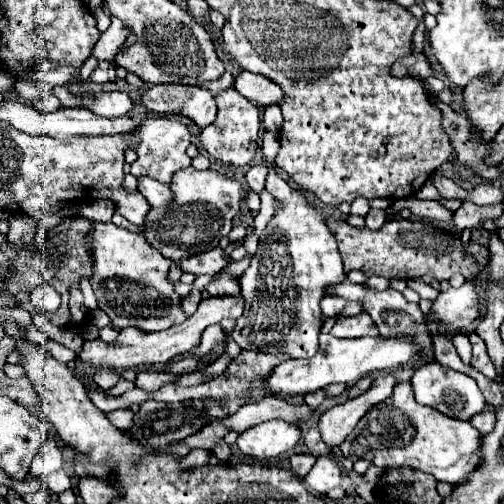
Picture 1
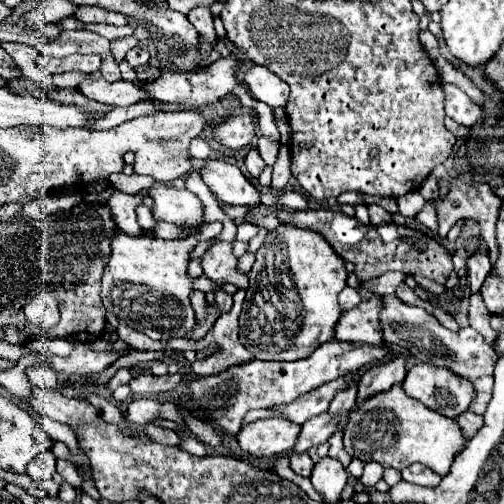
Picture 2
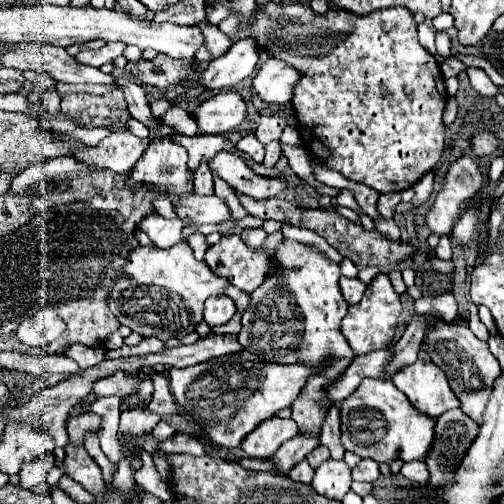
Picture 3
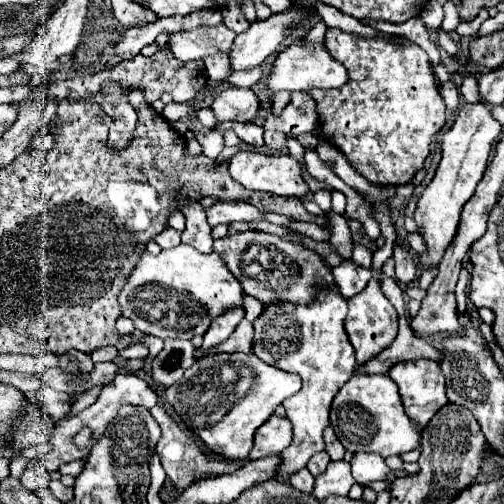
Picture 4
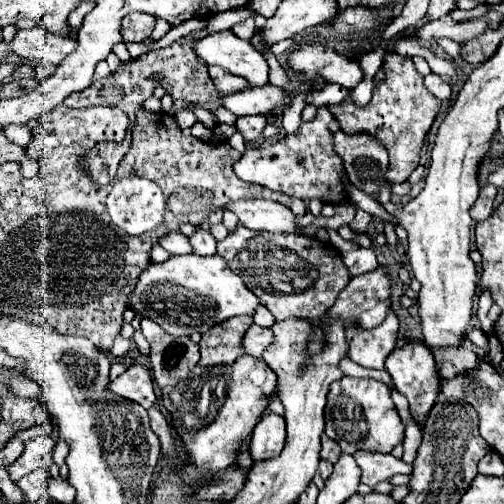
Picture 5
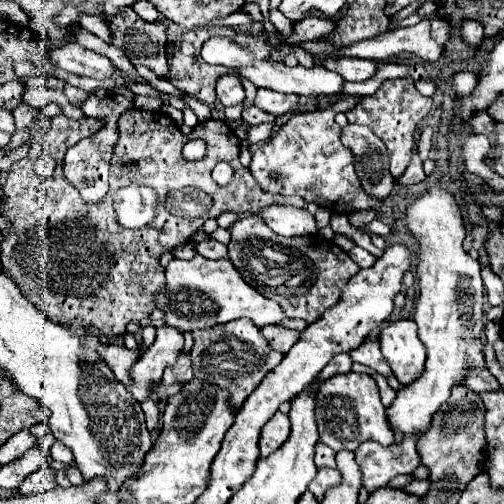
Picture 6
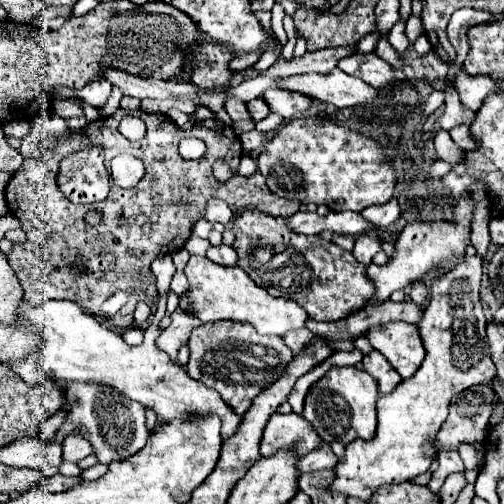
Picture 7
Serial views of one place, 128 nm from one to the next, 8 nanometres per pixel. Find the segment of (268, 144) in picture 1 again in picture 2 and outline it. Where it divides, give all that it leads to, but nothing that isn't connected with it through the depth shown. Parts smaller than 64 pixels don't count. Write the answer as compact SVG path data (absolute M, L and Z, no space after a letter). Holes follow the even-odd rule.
M261 136L258 138L258 144L256 144L256 148L258 148L260 156L264 158L264 162L272 166L272 164L276 162L276 154L278 154L281 145L282 143L280 141L276 141L270 137ZM282 224L278 230L272 230L268 232L264 244L260 246L260 250L256 252L256 262L252 266L252 272L250 272L250 286L246 288L246 300L244 300L244 306L242 306L242 314L240 314L240 342L246 346L248 352L252 352L254 358L258 360L286 360L286 350L316 350L322 342L330 342L334 340L334 328L336 328L336 322L342 314L342 308L338 304L338 294L342 292L342 288L346 286L346 266L344 266L344 260L340 256L336 256L336 252L332 250L332 246L316 232L312 230L302 230L302 228L294 228L290 224Z

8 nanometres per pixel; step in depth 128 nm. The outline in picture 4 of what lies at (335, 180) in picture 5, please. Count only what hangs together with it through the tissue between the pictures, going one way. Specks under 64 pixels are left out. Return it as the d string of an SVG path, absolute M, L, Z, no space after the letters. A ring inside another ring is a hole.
M238 152L230 158L228 170L242 186L250 190L262 190L276 196L296 196L304 198L310 194L310 186L302 176L302 162L290 154L262 154L262 152Z

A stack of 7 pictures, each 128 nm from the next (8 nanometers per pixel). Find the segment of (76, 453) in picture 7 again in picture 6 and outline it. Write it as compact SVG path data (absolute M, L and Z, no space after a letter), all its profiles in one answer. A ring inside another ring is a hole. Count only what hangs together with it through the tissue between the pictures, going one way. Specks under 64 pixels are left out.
M56 441L50 449L53 460L69 464L74 461L74 456L69 448L64 446L61 442Z

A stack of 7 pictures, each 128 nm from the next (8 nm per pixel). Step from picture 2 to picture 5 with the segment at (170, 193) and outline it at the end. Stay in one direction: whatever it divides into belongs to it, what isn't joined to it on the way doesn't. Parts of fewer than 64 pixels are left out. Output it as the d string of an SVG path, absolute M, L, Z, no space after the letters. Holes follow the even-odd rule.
M238 200L226 210L234 212L240 222L252 230L266 230L274 234L290 234L300 230L296 214L288 206L274 200Z

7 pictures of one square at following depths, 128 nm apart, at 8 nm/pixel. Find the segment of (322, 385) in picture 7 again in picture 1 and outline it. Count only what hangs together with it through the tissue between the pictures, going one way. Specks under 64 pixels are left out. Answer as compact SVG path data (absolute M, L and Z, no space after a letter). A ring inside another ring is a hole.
M400 382L388 400L372 406L360 424L342 442L342 452L352 460L368 460L382 470L396 466L410 466L432 474L440 482L460 484L466 480L468 472L480 464L478 446L482 434L456 418L448 418L442 412L432 410L416 402L410 382Z

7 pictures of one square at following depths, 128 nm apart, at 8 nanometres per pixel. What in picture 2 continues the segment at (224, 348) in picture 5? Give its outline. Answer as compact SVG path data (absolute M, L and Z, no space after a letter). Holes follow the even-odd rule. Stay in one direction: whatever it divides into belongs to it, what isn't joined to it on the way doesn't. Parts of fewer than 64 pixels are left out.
M214 290L214 292L208 292L208 294L206 294L206 300L208 300L208 304L216 306L222 314L230 312L232 294L226 294L226 292L222 292L222 290Z

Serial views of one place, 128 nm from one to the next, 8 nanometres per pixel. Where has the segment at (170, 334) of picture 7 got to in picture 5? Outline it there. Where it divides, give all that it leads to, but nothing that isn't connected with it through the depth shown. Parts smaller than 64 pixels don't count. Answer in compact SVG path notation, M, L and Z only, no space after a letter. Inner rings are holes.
M140 362L132 364L124 374L114 378L110 384L110 390L118 396L138 402L144 408L150 408L156 402L152 372L146 364L140 364Z

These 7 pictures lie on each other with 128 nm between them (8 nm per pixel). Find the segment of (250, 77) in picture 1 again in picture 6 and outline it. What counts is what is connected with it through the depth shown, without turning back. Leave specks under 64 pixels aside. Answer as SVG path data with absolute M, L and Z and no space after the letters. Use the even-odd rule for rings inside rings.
M328 58L324 64L328 70L338 72L340 76L344 76L344 80L348 82L364 82L368 78L372 78L378 70L378 62L376 60L362 60L362 58Z

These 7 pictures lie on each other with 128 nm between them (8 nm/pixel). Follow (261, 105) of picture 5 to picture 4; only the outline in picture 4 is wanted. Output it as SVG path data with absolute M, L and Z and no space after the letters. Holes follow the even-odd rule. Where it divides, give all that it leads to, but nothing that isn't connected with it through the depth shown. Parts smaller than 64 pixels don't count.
M230 86L222 92L216 94L214 102L210 104L214 110L218 124L222 120L240 120L240 122L250 122L260 110L260 100L250 88L236 88Z

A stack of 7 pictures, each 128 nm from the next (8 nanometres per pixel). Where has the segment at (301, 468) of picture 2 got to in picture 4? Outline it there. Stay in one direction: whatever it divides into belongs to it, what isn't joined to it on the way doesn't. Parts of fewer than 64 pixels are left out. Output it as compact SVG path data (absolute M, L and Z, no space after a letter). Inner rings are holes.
M302 468L300 472L292 474L292 476L290 476L290 484L292 484L296 490L304 492L304 494L312 494L312 492L314 492L314 476L308 472L308 468Z

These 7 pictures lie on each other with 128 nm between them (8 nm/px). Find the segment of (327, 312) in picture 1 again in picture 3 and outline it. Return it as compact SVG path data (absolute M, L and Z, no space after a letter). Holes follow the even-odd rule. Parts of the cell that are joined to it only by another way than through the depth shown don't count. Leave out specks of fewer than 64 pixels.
M342 276L340 278L340 288L342 288L344 300L348 304L356 304L360 300L360 296L364 294L366 284L362 280L358 280L358 278L346 278L346 276Z

